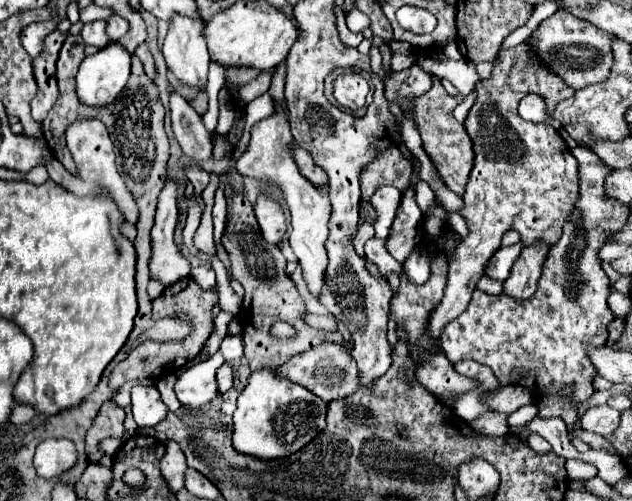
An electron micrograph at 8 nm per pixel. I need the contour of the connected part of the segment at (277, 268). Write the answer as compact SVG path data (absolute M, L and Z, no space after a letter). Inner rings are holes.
M232 193L232 203L228 205L226 233L232 233L232 239L224 239L224 243L222 243L232 261L232 279L240 281L246 291L244 303L242 303L242 313L240 313L240 325L242 325L242 339L246 345L244 357L248 359L248 365L252 371L274 369L274 367L282 365L286 359L290 359L292 355L310 351L312 347L322 345L322 343L342 345L342 341L344 341L342 333L328 333L328 331L312 329L302 321L304 299L300 297L294 281L284 271L286 259L276 245L264 241L258 221L254 217L252 203L242 193ZM276 321L290 323L298 331L298 335L292 341L274 341L270 337L270 327Z

